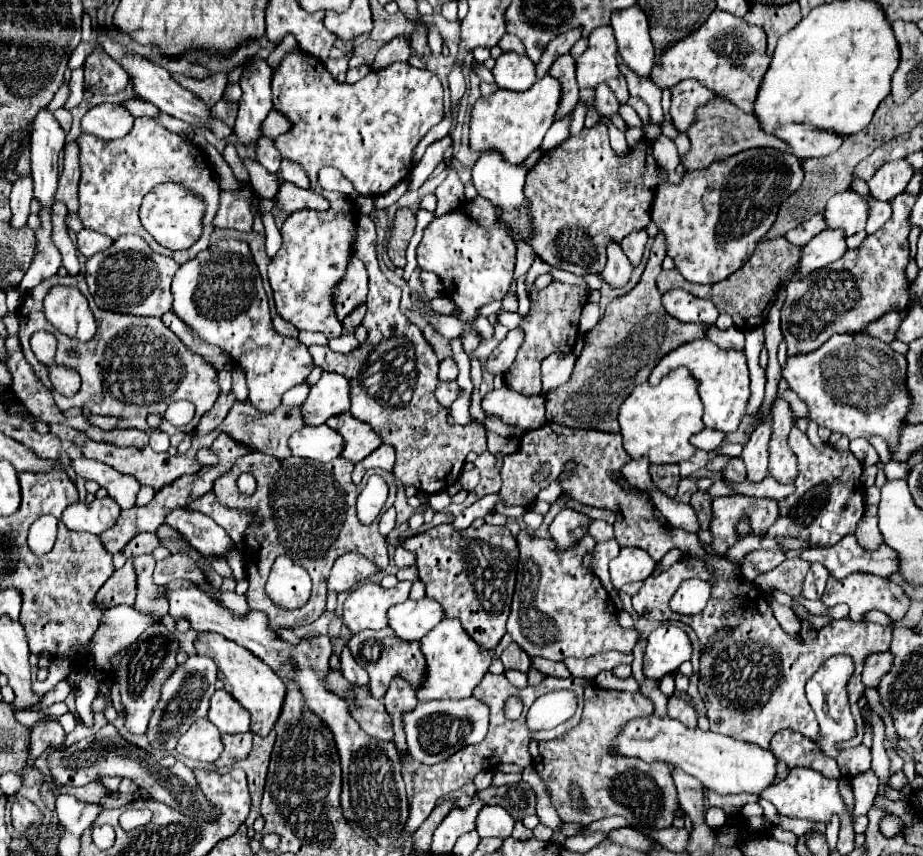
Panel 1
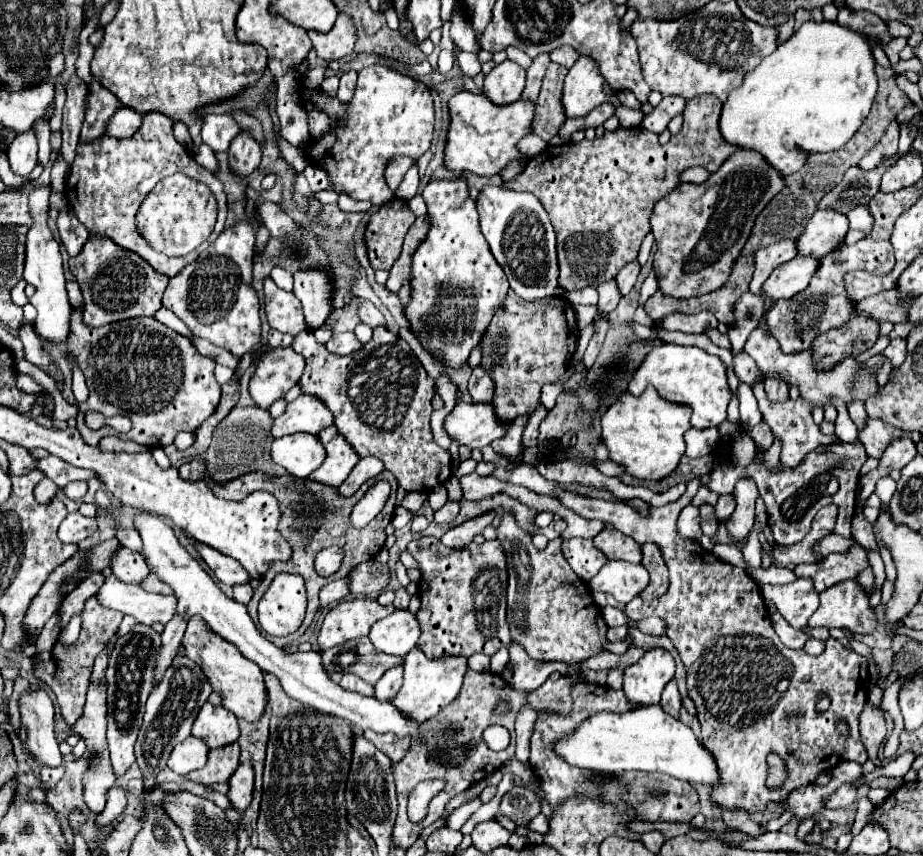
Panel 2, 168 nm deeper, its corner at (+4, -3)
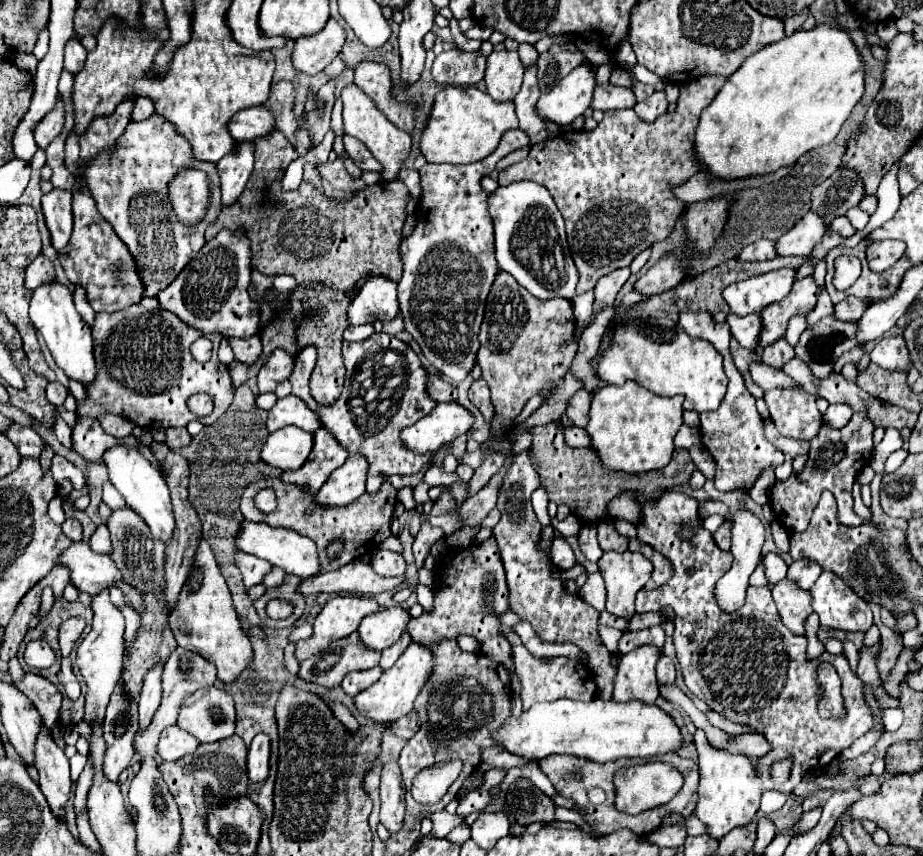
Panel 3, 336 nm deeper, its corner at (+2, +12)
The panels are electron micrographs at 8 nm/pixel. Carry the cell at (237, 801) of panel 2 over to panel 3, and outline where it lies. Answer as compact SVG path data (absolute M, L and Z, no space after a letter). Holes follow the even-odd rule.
M257 734L247 754L247 778L249 782L259 784L267 778L267 772L269 772L269 736Z

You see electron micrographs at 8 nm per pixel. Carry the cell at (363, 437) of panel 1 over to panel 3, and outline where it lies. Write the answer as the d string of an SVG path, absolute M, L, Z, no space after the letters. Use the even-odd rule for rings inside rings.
M319 428L315 432L315 448L307 462L297 470L285 470L283 482L309 486L311 492L317 492L329 478L329 474L345 464L349 452L335 440L335 436L327 428Z

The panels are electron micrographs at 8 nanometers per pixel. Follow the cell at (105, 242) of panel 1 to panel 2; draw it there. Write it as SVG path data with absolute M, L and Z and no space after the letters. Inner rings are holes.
M69 207L59 209L57 229L59 229L61 241L71 257L75 257L81 251L81 247L85 245L85 241L89 239L89 231L85 229L83 223L79 223L79 219L69 211Z

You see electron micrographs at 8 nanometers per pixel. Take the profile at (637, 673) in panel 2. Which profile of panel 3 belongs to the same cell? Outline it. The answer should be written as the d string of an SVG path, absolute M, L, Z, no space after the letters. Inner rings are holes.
M643 644L619 660L619 670L615 676L613 700L643 700L655 702L659 696L659 682L655 666L663 652L657 646Z

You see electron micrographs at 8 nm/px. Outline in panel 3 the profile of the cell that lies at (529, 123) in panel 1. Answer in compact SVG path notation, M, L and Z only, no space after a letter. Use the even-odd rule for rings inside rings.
M477 86L445 88L435 96L433 114L421 136L421 152L427 162L435 164L471 164L491 154L497 148L501 136L517 126L519 120L513 102L495 102Z

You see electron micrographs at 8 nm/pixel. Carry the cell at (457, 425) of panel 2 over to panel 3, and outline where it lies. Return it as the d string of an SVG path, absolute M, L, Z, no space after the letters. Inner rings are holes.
M459 402L437 404L431 414L403 430L403 444L413 452L435 452L475 424L475 414Z

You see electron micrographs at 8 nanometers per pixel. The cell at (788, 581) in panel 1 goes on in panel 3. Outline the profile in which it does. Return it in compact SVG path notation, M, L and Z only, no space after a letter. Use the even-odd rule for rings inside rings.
M775 552L765 554L765 556L761 558L761 564L763 564L765 576L767 576L767 580L769 580L771 584L777 584L777 582L787 574L787 564L785 564L785 560L783 560L779 554L775 554Z

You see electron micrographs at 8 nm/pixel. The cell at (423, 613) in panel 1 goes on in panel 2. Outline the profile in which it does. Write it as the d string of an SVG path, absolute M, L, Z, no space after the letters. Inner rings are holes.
M395 611L371 627L369 639L373 647L377 647L377 651L405 657L417 645L419 633L421 629L413 613Z

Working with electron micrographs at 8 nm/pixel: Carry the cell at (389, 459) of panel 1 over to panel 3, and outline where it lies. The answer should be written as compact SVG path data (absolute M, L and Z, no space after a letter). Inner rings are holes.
M351 454L347 462L335 470L329 480L317 492L317 502L323 506L347 506L361 494L365 494L367 480L367 458L361 454Z

